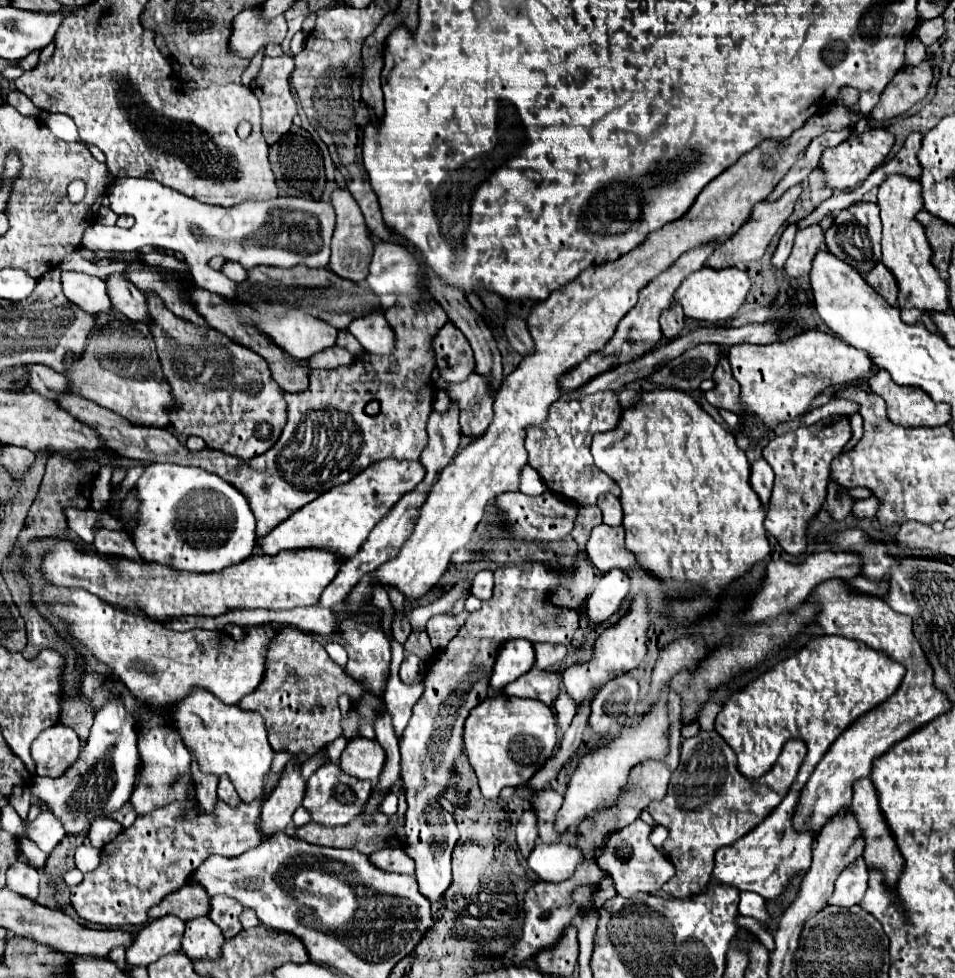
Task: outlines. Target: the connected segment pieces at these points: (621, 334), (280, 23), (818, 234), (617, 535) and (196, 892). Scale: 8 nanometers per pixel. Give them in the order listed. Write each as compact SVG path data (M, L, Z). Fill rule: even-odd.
M703 245L703 247L697 247L697 249L687 251L685 255L681 255L681 257L677 259L677 263L673 263L667 271L663 271L661 275L657 275L657 279L653 279L647 287L643 287L637 305L625 315L625 319L621 319L621 323L617 325L617 331L615 331L613 339L605 345L605 349L591 353L591 355L585 357L579 365L575 365L573 369L561 373L561 375L559 375L559 377L561 377L561 379L559 379L559 387L561 387L563 391L579 389L581 385L585 385L585 383L587 383L589 379L593 379L595 375L605 373L605 371L609 371L609 369L615 367L615 365L629 363L633 357L647 353L647 351L661 339L661 329L659 329L659 315L661 315L661 311L663 311L665 307L669 307L669 303L673 301L673 293L677 291L677 287L681 285L681 281L683 281L691 271L701 269L703 263L705 263L705 259L713 253L713 249L715 249L715 245Z
M257 9L241 11L233 23L227 41L227 49L241 59L251 59L269 43L281 43L287 35L285 17L263 19L259 17Z
M811 225L807 229L801 229L797 235L795 235L795 245L793 245L793 251L785 263L785 273L793 279L799 279L803 275L809 273L811 269L811 261L813 261L813 255L817 253L819 245L823 243L823 231L819 225Z
M605 523L597 525L591 531L591 539L587 543L587 553L591 563L599 571L609 571L613 567L617 569L629 569L635 567L637 557L625 549L625 529L619 527L609 527Z
M185 883L181 889L163 897L163 901L149 909L149 919L157 919L161 915L177 915L183 921L191 921L195 917L209 913L209 897L203 887L197 883Z

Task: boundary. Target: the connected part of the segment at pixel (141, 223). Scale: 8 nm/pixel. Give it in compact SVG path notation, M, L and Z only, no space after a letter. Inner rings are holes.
M115 179L109 187L109 203L111 209L117 215L133 215L135 225L131 229L123 227L103 227L103 225L91 225L87 227L81 245L89 247L93 251L135 251L145 245L165 247L171 251L179 251L185 257L185 263L189 267L191 277L199 287L205 287L207 291L219 293L225 299L233 299L233 287L235 283L229 281L223 273L213 271L207 261L213 255L221 255L225 259L237 261L243 267L255 267L255 265L277 265L277 267L293 267L293 265L307 265L307 267L325 267L329 263L331 253L331 235L333 235L333 223L335 223L335 211L331 203L323 201L309 201L301 197L275 197L269 201L253 201L245 199L239 205L233 207L221 207L221 205L209 205L199 203L193 197L187 197L167 185L161 185L155 179Z

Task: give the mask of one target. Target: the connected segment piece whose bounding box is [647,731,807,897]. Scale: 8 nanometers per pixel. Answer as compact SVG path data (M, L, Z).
M699 731L695 737L685 739L681 743L681 761L671 775L667 795L647 807L651 817L669 829L663 851L677 869L663 885L663 891L671 897L689 897L703 891L709 885L715 851L735 843L757 827L783 801L797 779L805 753L805 741L789 739L775 767L757 779L749 779L737 771L735 753L717 731Z

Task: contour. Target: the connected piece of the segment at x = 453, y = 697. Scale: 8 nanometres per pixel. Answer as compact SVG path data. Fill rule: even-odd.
M539 561L523 563L523 565L509 565L495 571L495 587L493 597L483 601L479 611L473 611L465 625L459 629L457 637L447 645L447 649L435 655L429 661L429 669L423 679L423 695L413 705L411 719L401 739L401 781L407 799L407 813L405 813L405 853L415 861L415 877L419 883L419 891L429 899L441 899L443 891L451 883L451 851L459 841L459 831L455 827L455 819L447 813L439 799L449 789L449 783L457 777L457 757L463 753L463 721L469 711L481 703L481 699L489 693L489 679L493 675L493 665L501 645L509 639L529 639L531 643L549 641L571 645L575 631L579 629L579 613L569 607L559 607L551 601L551 587L559 585L565 577L573 571L567 569L551 569Z

